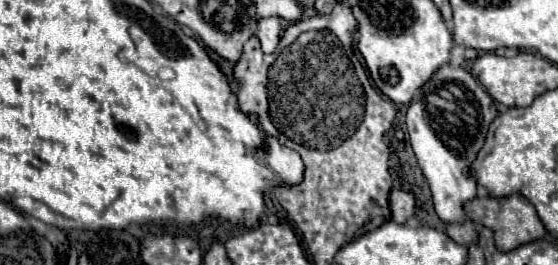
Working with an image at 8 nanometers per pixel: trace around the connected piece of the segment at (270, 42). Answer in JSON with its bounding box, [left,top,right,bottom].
[256,17,282,53]

